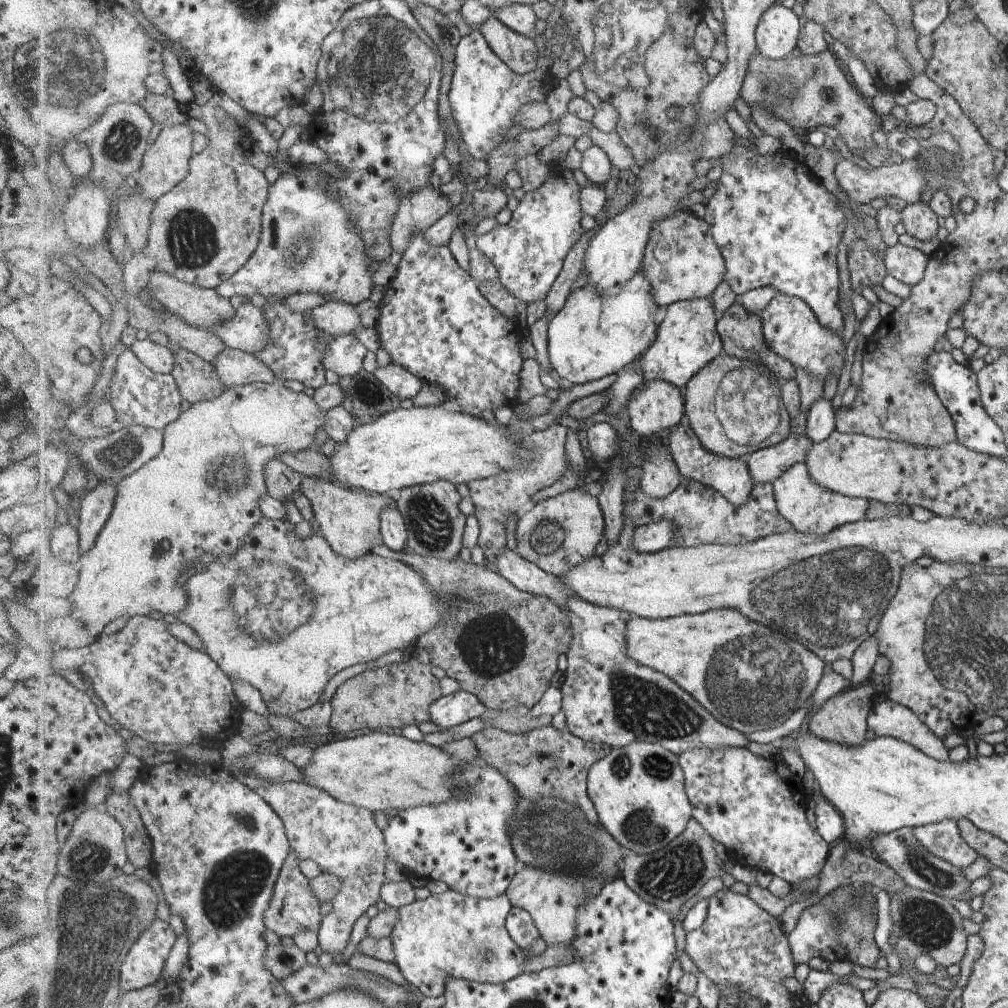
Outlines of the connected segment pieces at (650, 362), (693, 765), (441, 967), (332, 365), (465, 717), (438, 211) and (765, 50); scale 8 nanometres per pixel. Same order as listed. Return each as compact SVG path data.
M710 298L680 301L669 307L665 321L659 325L657 341L639 360L644 381L663 380L686 388L693 376L724 353L724 342L717 324L716 310Z
M693 748L678 757L680 758L681 768L684 770L688 796L692 800L693 817L709 832L711 838L724 845L725 848L733 850L737 854L737 858L744 862L745 867L775 875L793 887L801 885L805 880L817 878L822 874L831 852L831 846L817 832L817 828L811 828L809 818L807 818L807 802L811 798L805 794L805 788L803 787L803 782L801 782L802 778L791 772L783 760L776 757L764 758L763 756L757 756L748 748Z
M452 889L402 907L399 909L399 922L391 934L397 958L396 966L405 980L427 997L444 996L451 978L491 984L507 983L525 973L527 962L525 954L512 940L508 930L508 918L513 908L505 894L495 899L479 900Z
M343 335L330 343L331 350L325 358L327 369L338 376L353 378L363 371L363 360L367 356L367 348L359 338Z
M458 690L433 702L431 720L444 729L459 726L473 718L481 718L488 708L471 692Z
M430 185L405 196L392 226L393 249L403 255L413 236L425 233L453 209L451 200Z
M783 4L771 6L756 31L758 51L769 60L790 57L797 49L803 22L798 8L789 10Z

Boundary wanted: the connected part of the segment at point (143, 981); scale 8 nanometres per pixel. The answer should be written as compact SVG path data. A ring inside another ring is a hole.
M155 918L139 936L122 966L122 993L153 986L161 978L177 940L178 936L168 922Z

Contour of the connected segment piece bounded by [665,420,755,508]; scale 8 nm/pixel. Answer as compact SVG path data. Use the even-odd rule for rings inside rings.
M685 420L685 422L687 424L679 425L665 437L681 475L687 480L695 480L695 482L705 484L706 487L715 488L719 494L723 494L737 508L747 504L751 498L751 492L755 489L755 482L747 463L743 462L743 458L733 459L713 454L700 442L690 425L690 420Z

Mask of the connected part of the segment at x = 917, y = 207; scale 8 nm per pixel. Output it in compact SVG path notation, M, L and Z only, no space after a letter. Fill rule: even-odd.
M920 200L913 204L906 204L900 214L905 233L910 237L919 241L929 241L937 233L936 215Z

